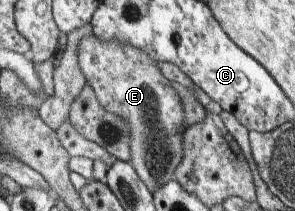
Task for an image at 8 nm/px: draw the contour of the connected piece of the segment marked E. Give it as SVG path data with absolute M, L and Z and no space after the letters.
M92 33L84 39L78 41L78 65L80 71L86 77L86 83L92 87L94 95L98 103L122 117L128 125L130 125L130 165L136 171L136 175L140 177L140 181L148 187L150 193L158 191L160 187L164 187L166 183L174 180L174 171L180 165L182 157L184 157L184 134L187 128L184 127L184 109L182 109L182 99L178 95L178 91L170 85L172 81L166 79L162 75L162 69L158 61L154 61L150 55L146 55L140 49L134 49L128 43L122 41L100 41L98 37Z

